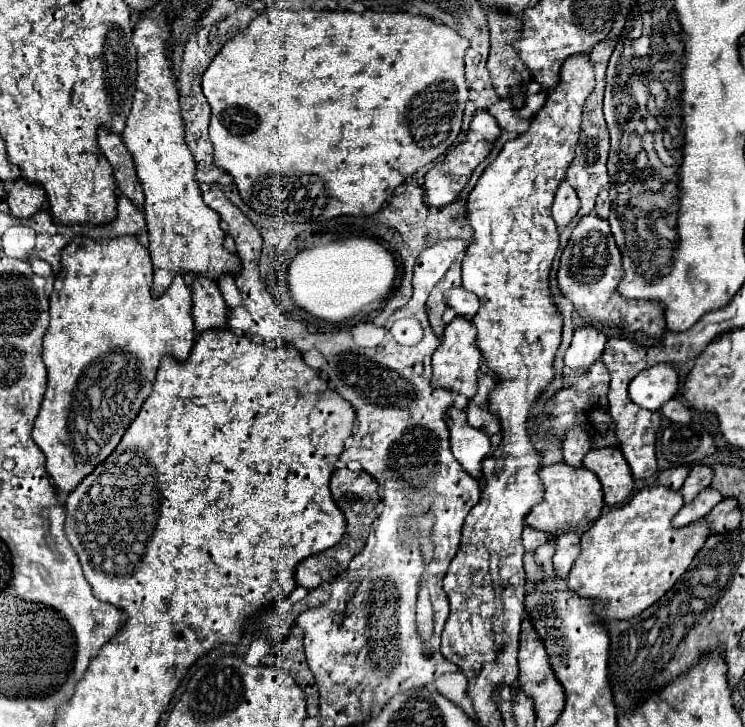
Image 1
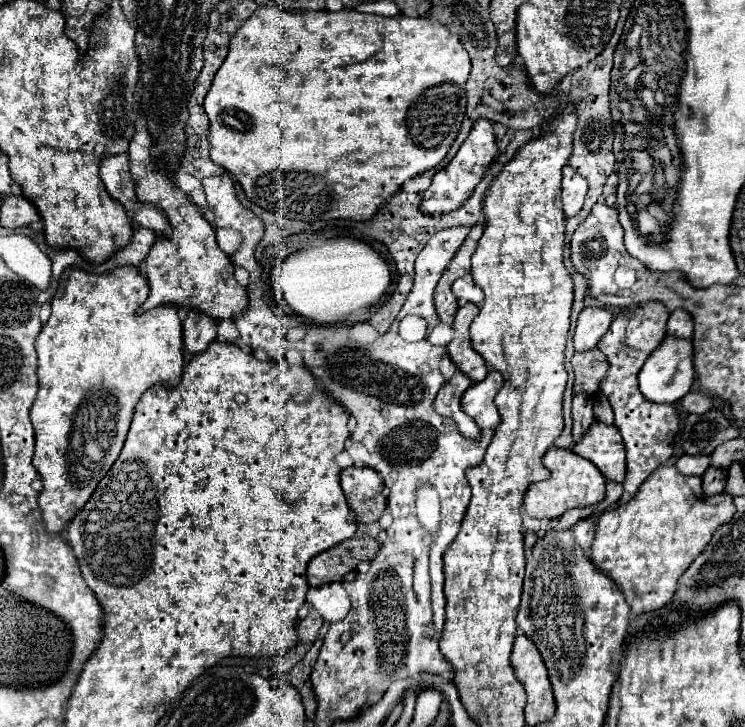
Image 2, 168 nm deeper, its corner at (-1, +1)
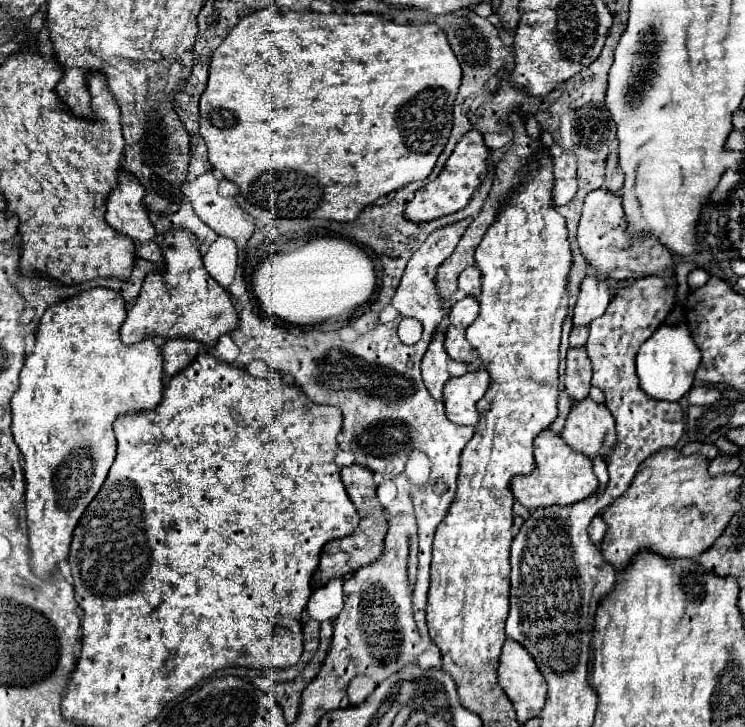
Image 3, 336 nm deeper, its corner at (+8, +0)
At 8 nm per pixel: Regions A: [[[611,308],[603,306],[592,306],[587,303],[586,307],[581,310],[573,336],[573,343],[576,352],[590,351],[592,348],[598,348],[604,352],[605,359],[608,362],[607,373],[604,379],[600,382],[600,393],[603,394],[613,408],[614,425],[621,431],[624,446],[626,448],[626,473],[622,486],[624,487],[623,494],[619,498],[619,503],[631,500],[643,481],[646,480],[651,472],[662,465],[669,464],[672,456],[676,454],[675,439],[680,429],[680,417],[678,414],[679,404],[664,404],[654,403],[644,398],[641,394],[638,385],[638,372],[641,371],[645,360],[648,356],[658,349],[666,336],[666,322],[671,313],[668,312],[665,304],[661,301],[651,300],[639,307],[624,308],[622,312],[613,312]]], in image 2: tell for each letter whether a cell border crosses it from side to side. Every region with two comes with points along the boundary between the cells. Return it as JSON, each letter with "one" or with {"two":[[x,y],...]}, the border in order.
{"A":{"two":[[615,314],[606,332],[598,340],[596,347]]}}

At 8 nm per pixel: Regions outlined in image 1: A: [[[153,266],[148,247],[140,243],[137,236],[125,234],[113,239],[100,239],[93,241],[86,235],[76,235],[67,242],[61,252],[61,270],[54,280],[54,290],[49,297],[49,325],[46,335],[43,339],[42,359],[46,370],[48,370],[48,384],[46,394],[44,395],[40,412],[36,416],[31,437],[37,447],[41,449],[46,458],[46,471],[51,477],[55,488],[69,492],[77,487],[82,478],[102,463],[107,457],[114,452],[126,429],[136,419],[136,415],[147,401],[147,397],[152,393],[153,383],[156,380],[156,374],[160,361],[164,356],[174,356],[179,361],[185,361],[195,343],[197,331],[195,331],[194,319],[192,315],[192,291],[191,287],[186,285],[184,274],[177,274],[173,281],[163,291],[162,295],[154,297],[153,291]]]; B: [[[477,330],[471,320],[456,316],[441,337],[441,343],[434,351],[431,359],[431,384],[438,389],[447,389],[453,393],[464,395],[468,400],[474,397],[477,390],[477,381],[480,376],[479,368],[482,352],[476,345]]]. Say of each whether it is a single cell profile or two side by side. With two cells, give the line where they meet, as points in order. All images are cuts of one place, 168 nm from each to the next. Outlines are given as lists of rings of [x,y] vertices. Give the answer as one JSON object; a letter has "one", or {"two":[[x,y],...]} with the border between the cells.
{"A":"one","B":"one"}

